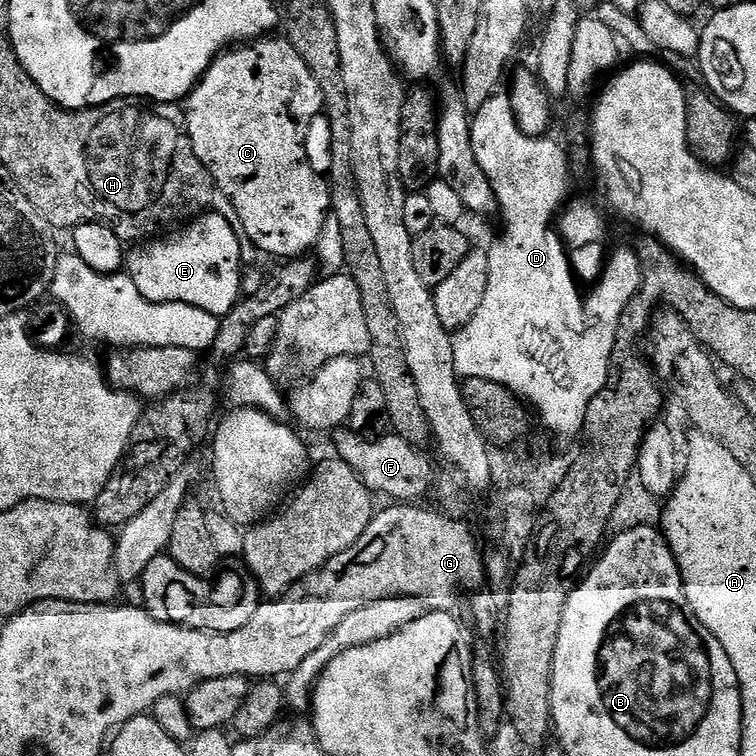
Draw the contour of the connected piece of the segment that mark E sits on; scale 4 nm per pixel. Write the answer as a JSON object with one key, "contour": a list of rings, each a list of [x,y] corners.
{"contour":[[[208,210],[179,230],[133,247],[136,249],[133,252],[131,249],[126,256],[126,274],[138,286],[138,294],[152,304],[189,304],[222,318],[242,299],[241,243],[238,229],[230,226],[226,218]]]}

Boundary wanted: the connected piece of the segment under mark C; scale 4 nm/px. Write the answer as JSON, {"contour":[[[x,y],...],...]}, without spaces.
{"contour":[[[260,38],[255,42],[248,42],[243,46],[236,46],[231,50],[221,52],[212,61],[212,65],[205,70],[203,78],[196,83],[192,93],[183,101],[182,111],[184,114],[184,127],[188,129],[188,137],[192,143],[194,154],[198,158],[198,162],[202,162],[204,169],[211,174],[215,191],[227,198],[234,206],[234,210],[238,210],[238,218],[240,219],[239,231],[246,237],[247,243],[253,244],[265,257],[295,258],[311,253],[315,249],[319,235],[322,234],[323,223],[326,222],[330,215],[332,207],[333,189],[321,173],[319,176],[308,165],[308,152],[304,149],[304,135],[308,132],[308,123],[319,112],[321,115],[324,108],[324,96],[320,93],[318,82],[306,66],[306,62],[299,56],[298,51],[294,50],[294,46],[291,45],[290,41],[286,38],[280,38],[280,40],[268,39]]]}

